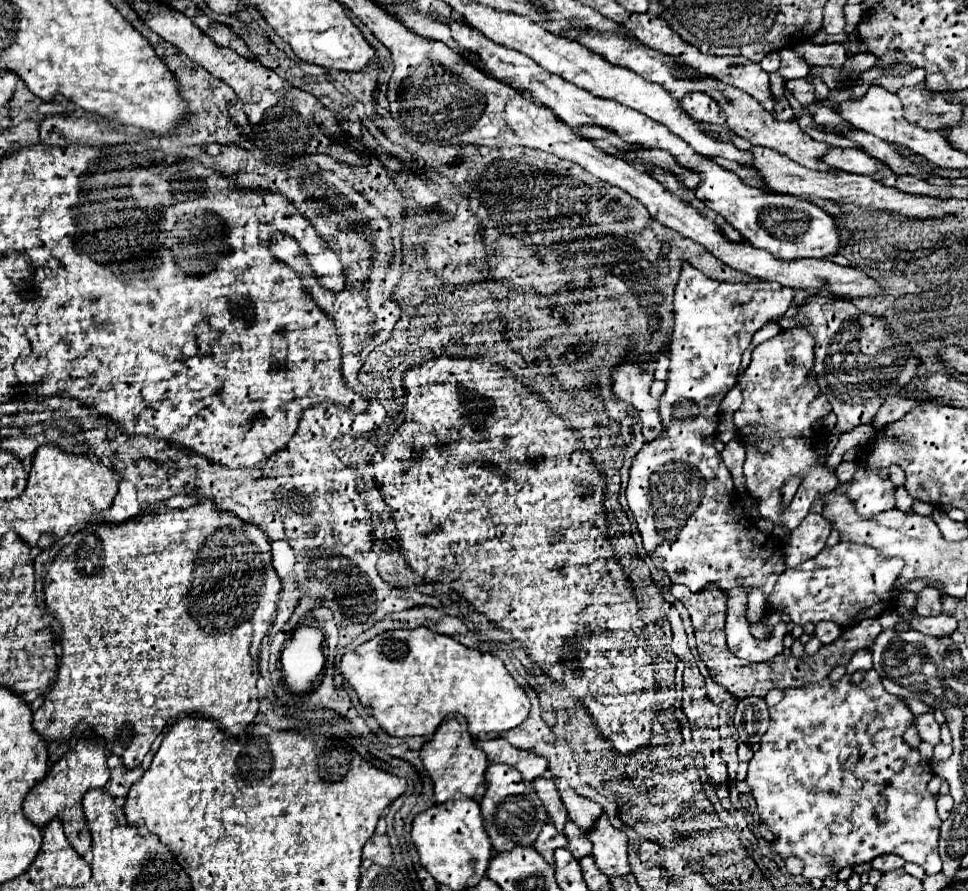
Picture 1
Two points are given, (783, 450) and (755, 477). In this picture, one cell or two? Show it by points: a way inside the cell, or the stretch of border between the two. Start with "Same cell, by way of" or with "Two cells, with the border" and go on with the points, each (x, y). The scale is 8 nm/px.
Same cell, by way of (770, 462), (763, 468)

